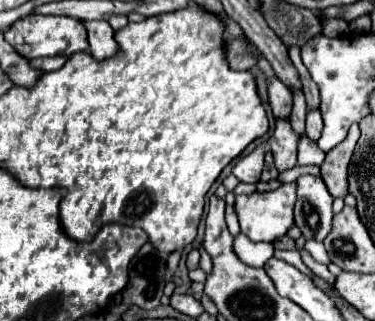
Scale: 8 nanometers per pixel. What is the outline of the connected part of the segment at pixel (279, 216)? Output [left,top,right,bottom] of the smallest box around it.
[235,182,297,242]

